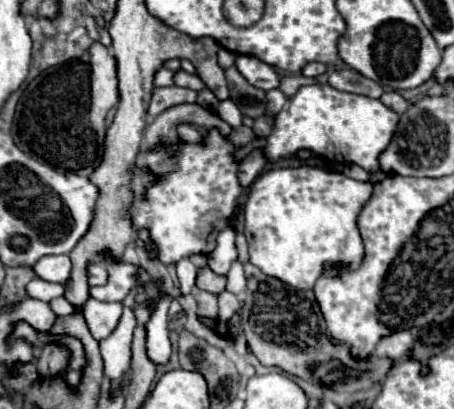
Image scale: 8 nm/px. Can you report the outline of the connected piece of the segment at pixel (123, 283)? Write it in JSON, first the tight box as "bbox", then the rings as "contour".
{"bbox":[92,262,138,302],"contour":[[[128,262],[108,264],[108,282],[104,286],[92,288],[92,298],[102,302],[122,302],[130,290],[138,286],[138,266]]]}

